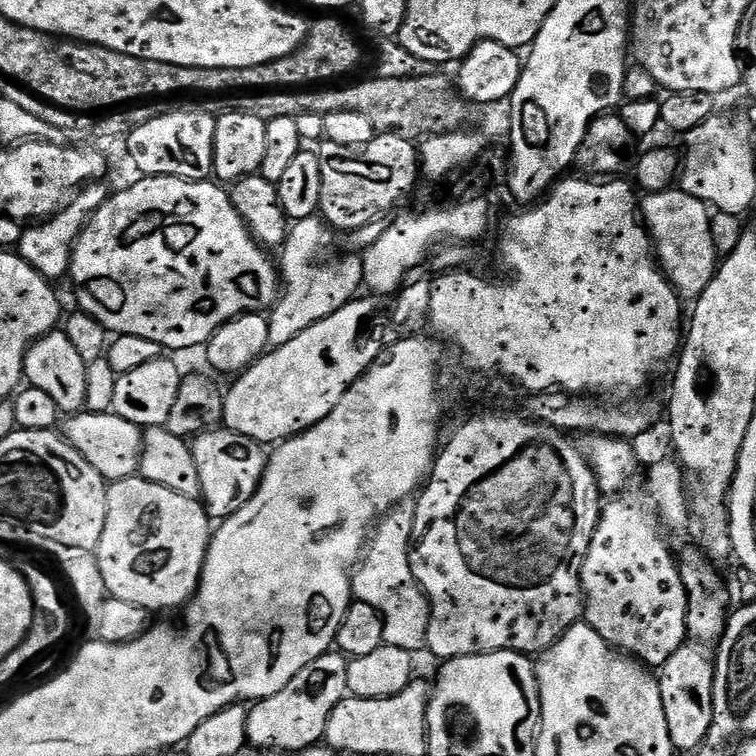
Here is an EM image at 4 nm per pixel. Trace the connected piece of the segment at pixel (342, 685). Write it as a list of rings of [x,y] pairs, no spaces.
[[[330,650],[310,666],[298,670],[294,678],[278,694],[265,700],[255,701],[248,708],[246,718],[246,734],[248,744],[256,748],[273,748],[276,752],[296,752],[302,754],[308,748],[321,743],[326,734],[326,726],[330,722],[330,714],[334,714],[334,706],[349,695],[346,682],[346,670],[349,657],[339,651]]]

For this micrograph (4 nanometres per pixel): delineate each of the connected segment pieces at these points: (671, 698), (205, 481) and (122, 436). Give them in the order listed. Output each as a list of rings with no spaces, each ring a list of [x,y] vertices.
[[[685,642],[658,672],[662,706],[666,711],[667,729],[673,749],[688,753],[699,748],[713,722],[712,687],[714,686],[714,656],[703,643]]]
[[[223,426],[214,428],[199,433],[195,437],[196,441],[191,441],[190,447],[200,471],[203,503],[210,509],[211,519],[219,522],[242,510],[242,506],[246,506],[246,502],[254,498],[264,473],[266,452],[256,440]]]
[[[81,410],[69,415],[62,424],[64,440],[104,476],[105,481],[121,480],[137,475],[140,466],[140,454],[143,451],[142,429],[134,422],[117,416],[115,412],[89,412]]]

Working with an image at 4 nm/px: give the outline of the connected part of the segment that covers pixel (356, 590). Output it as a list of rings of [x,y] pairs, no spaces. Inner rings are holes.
[[[411,499],[389,510],[377,523],[366,545],[366,551],[352,576],[352,594],[359,603],[374,606],[384,619],[384,643],[398,646],[413,654],[428,646],[428,597],[417,584],[408,549],[412,542],[416,506]]]

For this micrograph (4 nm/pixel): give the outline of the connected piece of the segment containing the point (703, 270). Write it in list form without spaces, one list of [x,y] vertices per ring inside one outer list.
[[[678,186],[665,192],[649,192],[642,200],[642,220],[652,238],[659,267],[671,280],[673,288],[688,302],[696,301],[702,290],[710,286],[718,267],[711,215],[709,205],[686,194]]]

